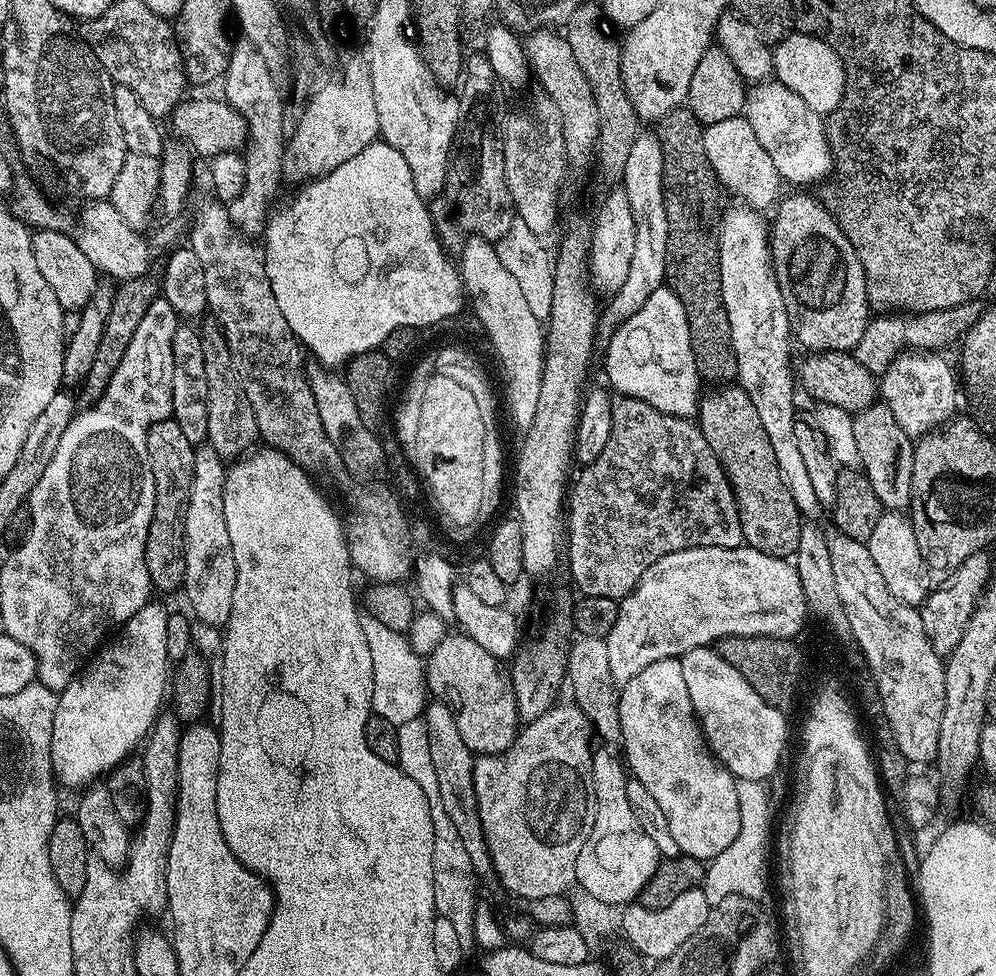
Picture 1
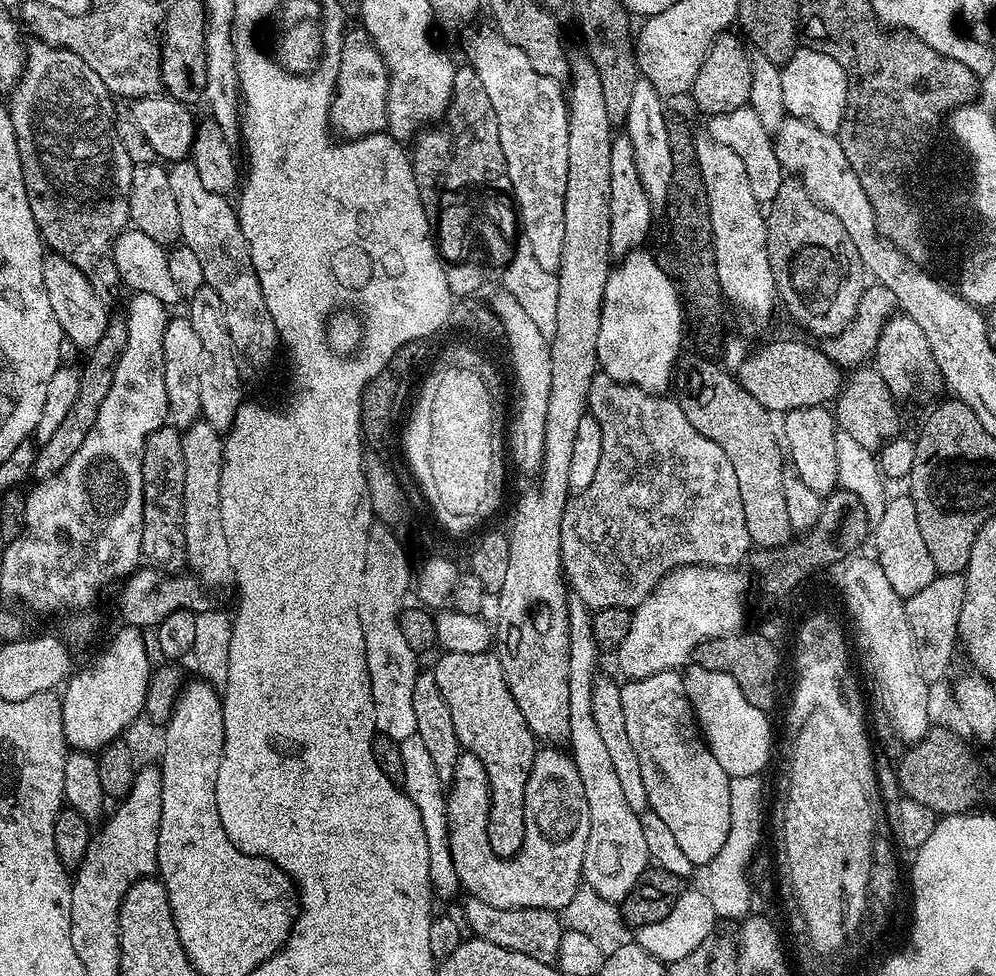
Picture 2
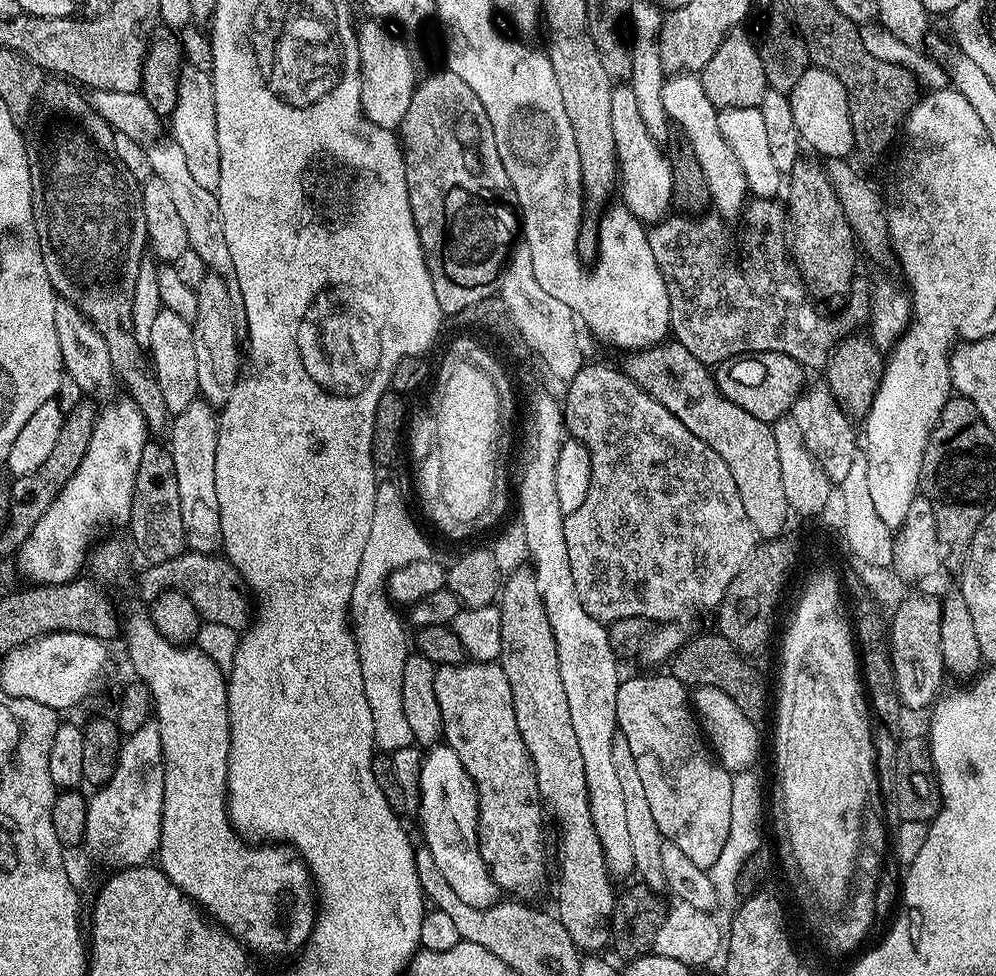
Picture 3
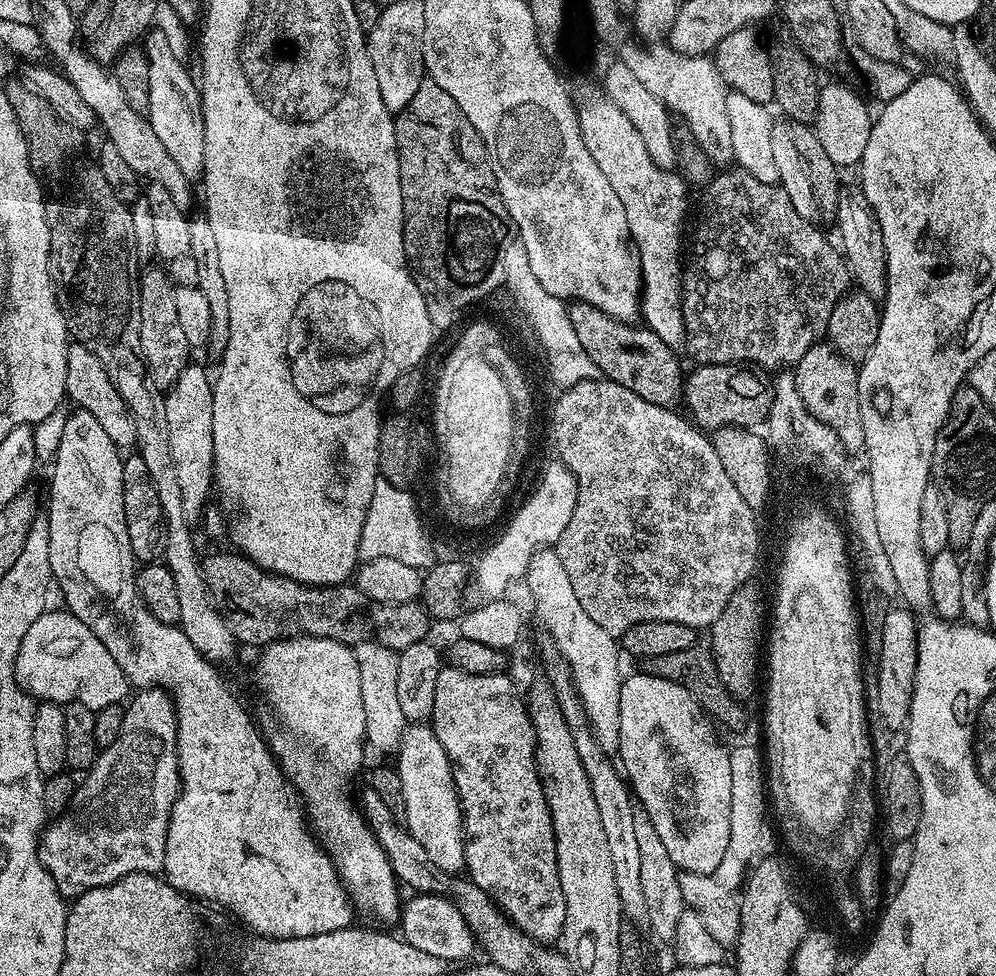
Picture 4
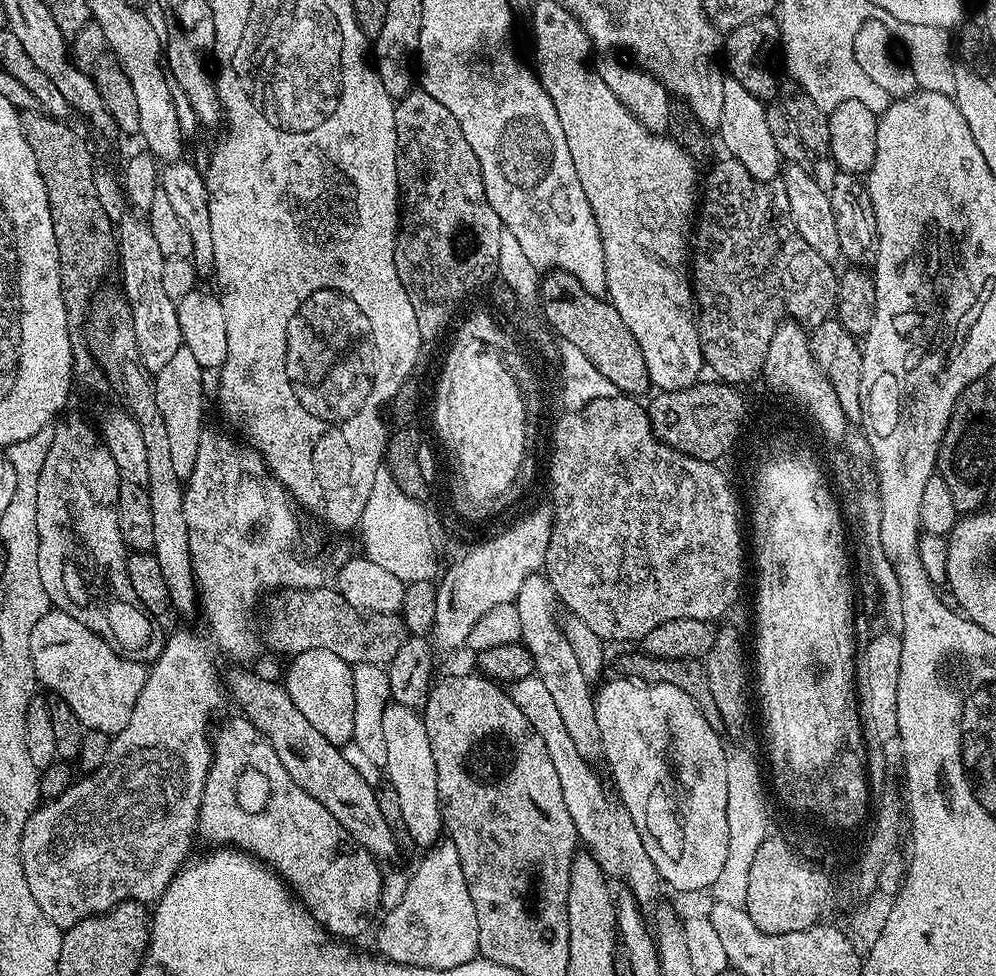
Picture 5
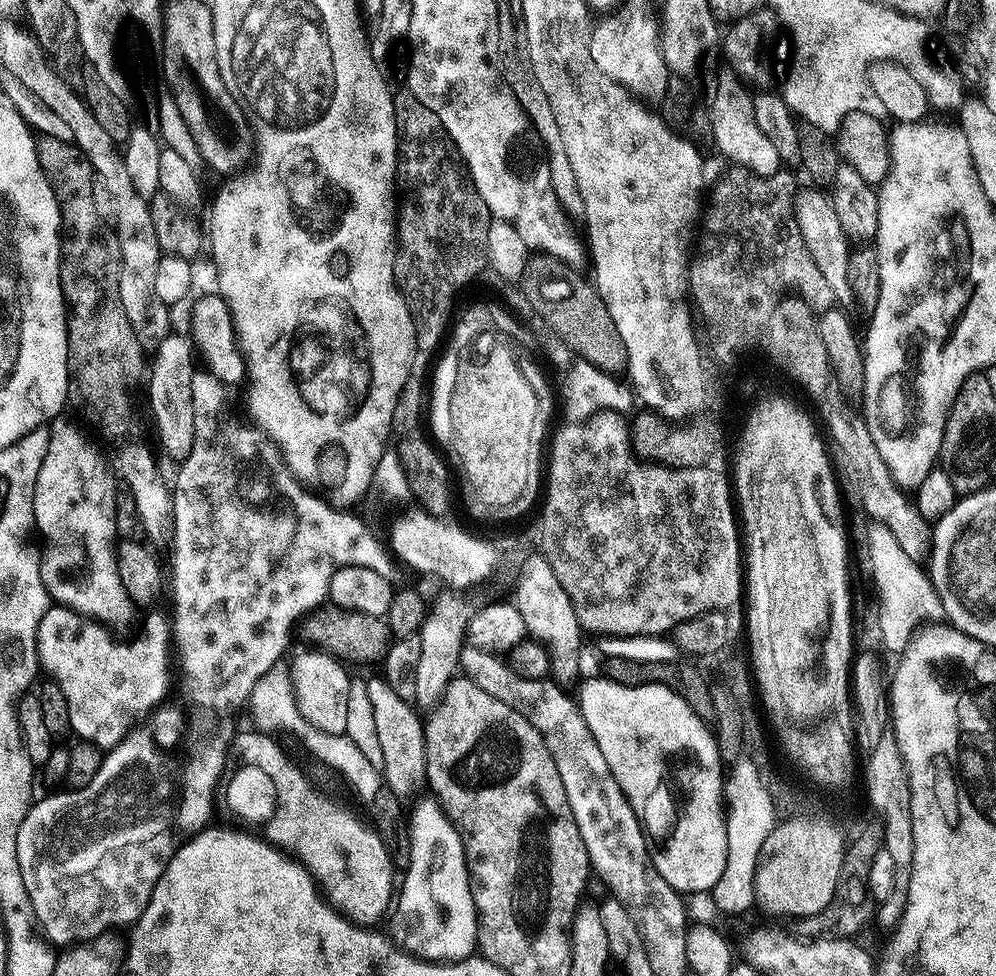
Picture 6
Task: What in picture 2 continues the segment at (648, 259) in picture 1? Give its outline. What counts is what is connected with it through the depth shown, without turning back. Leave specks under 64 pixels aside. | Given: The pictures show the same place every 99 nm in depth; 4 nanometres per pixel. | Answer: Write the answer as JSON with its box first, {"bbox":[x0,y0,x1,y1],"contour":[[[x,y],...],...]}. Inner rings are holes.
{"bbox":[626,79,674,210],"contour":[[[637,79],[634,95],[630,101],[630,110],[626,121],[626,135],[634,150],[634,166],[638,166],[638,178],[650,198],[653,209],[660,210],[667,205],[668,187],[674,174],[674,158],[670,150],[670,134],[666,134],[666,122],[669,117],[664,113],[665,101],[650,86],[646,79]]]}

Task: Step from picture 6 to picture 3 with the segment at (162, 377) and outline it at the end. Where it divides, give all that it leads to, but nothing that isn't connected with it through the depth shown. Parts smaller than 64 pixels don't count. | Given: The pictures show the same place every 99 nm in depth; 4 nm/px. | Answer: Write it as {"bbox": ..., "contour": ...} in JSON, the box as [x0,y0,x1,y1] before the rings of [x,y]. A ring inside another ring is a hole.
{"bbox":[166,398,221,552],"contour":[[[198,398],[186,406],[186,410],[175,413],[170,420],[172,437],[166,440],[166,447],[172,454],[174,474],[178,478],[178,502],[182,502],[182,530],[184,531],[185,545],[193,552],[221,551],[220,543],[220,515],[218,514],[218,489],[214,487],[214,454],[218,450],[218,419],[217,409]]]}

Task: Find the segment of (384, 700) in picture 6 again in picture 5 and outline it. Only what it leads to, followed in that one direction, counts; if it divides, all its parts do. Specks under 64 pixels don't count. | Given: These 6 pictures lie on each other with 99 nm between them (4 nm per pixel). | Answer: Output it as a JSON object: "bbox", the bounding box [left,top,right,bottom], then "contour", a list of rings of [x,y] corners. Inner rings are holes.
{"bbox":[382,702,442,850],"contour":[[[395,702],[389,703],[386,714],[382,714],[382,727],[386,737],[386,762],[383,767],[386,769],[387,783],[398,790],[398,798],[402,802],[402,818],[406,821],[411,843],[421,844],[421,849],[427,850],[442,836],[438,774],[434,770],[430,734],[426,734],[423,719],[413,709]]]}

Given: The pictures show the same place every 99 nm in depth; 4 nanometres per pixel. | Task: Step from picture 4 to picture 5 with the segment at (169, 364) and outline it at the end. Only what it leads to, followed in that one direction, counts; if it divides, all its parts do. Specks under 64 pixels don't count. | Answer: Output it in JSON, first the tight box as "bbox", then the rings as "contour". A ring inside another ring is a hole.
{"bbox":[115,214,184,374],"contour":[[[127,214],[115,225],[116,247],[118,249],[118,272],[124,279],[122,291],[130,302],[134,314],[134,334],[138,338],[140,361],[150,374],[158,373],[170,358],[182,347],[184,339],[178,326],[176,301],[170,299],[162,287],[162,262],[164,255],[158,250],[154,230],[150,230],[147,219],[136,214]]]}

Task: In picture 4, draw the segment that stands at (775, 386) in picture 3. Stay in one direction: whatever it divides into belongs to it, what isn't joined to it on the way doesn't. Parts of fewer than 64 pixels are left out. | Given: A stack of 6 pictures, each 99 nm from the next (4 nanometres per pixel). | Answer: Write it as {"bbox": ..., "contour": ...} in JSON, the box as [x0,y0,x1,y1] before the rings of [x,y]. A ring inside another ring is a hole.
{"bbox":[682,364,773,430],"contour":[[[701,364],[693,367],[693,372],[687,373],[684,382],[684,391],[682,393],[683,403],[688,403],[688,408],[692,411],[691,419],[694,421],[696,428],[700,430],[715,430],[717,428],[747,428],[755,429],[763,425],[768,417],[770,410],[773,389],[768,384],[764,385],[758,377],[755,376],[755,371],[752,370],[737,370],[732,366],[723,364]]]}

